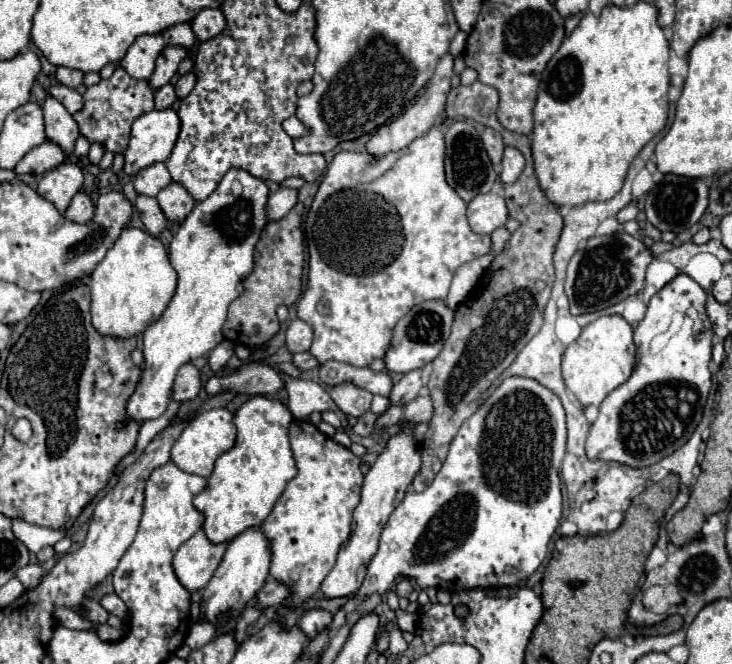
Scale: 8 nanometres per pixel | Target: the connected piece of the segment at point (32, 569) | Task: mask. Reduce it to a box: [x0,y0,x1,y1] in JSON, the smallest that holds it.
[16,564,44,590]

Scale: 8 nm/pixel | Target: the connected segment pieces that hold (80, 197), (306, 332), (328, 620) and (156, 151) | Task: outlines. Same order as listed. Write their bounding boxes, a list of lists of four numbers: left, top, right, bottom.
[[66,192,94,224],[286,318,312,354],[300,610,332,640],[124,108,180,176]]

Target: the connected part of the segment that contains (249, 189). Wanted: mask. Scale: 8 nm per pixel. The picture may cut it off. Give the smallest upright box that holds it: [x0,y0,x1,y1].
[126,168,268,422]

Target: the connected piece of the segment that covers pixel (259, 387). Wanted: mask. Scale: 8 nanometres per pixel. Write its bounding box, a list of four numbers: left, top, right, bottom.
[206,362,284,396]

